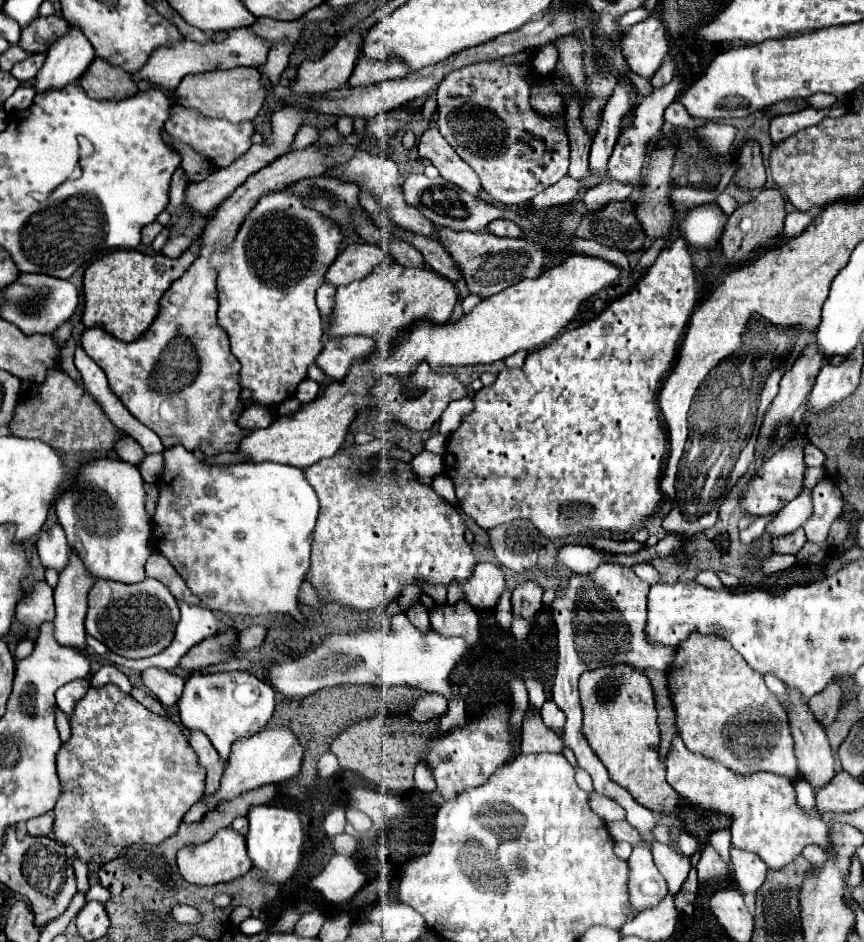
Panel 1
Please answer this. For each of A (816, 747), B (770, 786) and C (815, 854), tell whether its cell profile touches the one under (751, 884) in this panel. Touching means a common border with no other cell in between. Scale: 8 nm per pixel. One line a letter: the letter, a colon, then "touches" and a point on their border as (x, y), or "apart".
A: apart
B: touches (752, 852)
C: apart

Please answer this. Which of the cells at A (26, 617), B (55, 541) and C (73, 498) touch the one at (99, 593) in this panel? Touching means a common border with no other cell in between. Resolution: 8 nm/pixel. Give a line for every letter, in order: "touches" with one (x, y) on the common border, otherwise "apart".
A: apart
B: apart
C: touches (121, 581)

